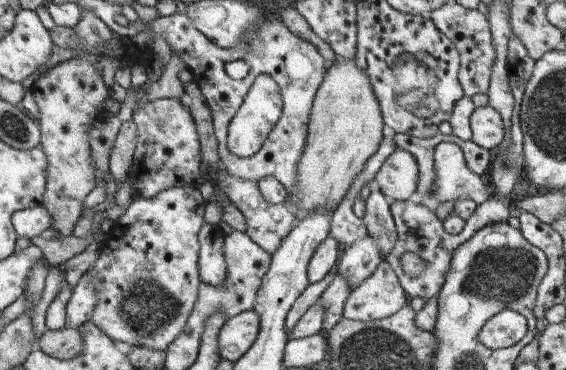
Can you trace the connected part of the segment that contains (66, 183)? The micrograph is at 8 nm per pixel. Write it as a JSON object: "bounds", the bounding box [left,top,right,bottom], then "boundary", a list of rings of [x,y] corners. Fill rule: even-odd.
{"bounds":[31,59,108,239],"boundary":[[[70,59],[69,62],[58,64],[46,72],[44,76],[37,76],[31,92],[35,96],[36,104],[40,112],[41,142],[46,154],[49,166],[47,167],[47,184],[42,206],[51,216],[52,227],[59,233],[58,239],[72,235],[73,228],[83,214],[84,198],[97,185],[95,180],[94,165],[92,164],[91,148],[88,144],[86,128],[96,122],[102,103],[108,96],[108,88],[104,86],[104,80],[92,64],[82,59]]]}

